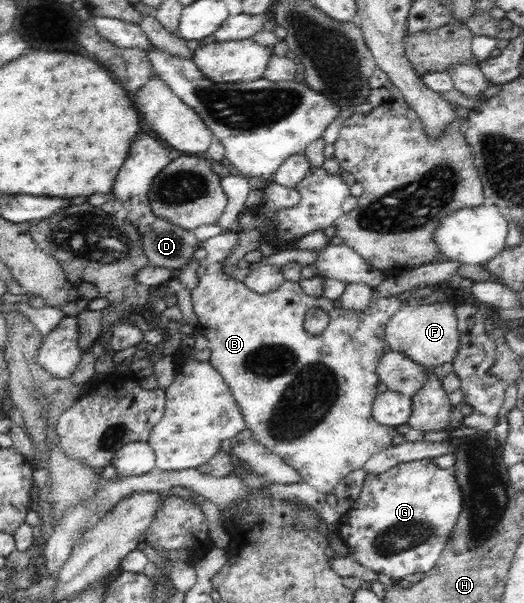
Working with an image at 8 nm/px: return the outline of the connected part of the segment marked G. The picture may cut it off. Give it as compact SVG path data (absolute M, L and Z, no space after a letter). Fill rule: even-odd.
M430 458L412 460L381 473L367 473L356 502L339 518L338 532L358 565L373 570L385 580L400 580L406 574L424 574L434 568L451 540L462 507L462 487L452 469L442 470Z

